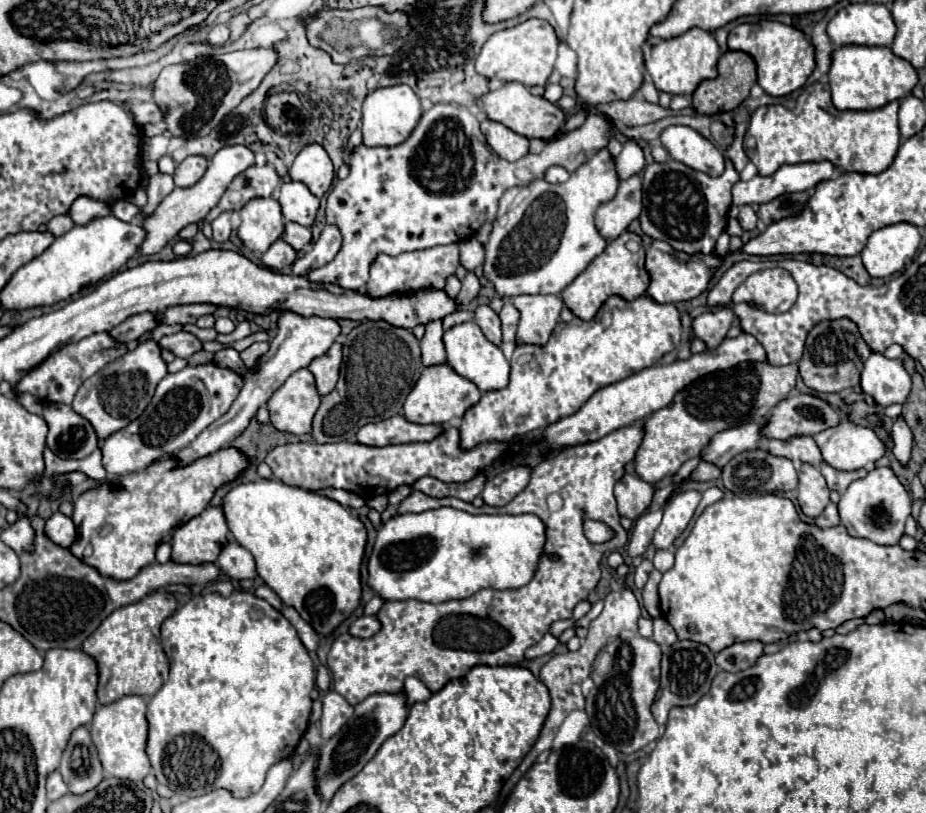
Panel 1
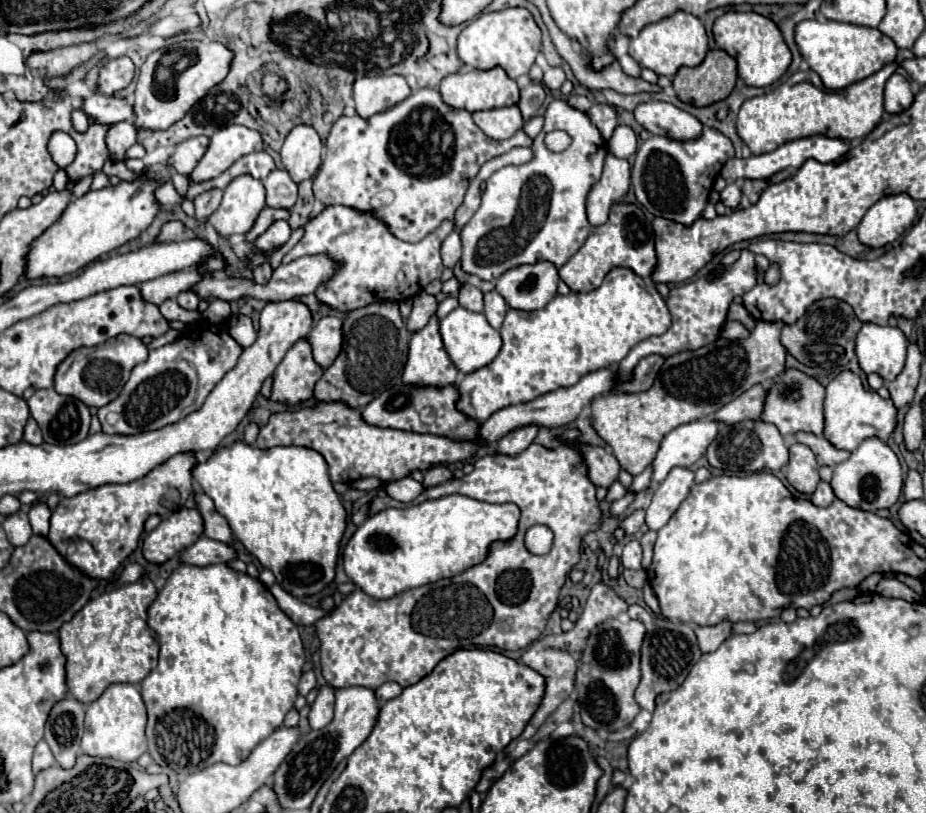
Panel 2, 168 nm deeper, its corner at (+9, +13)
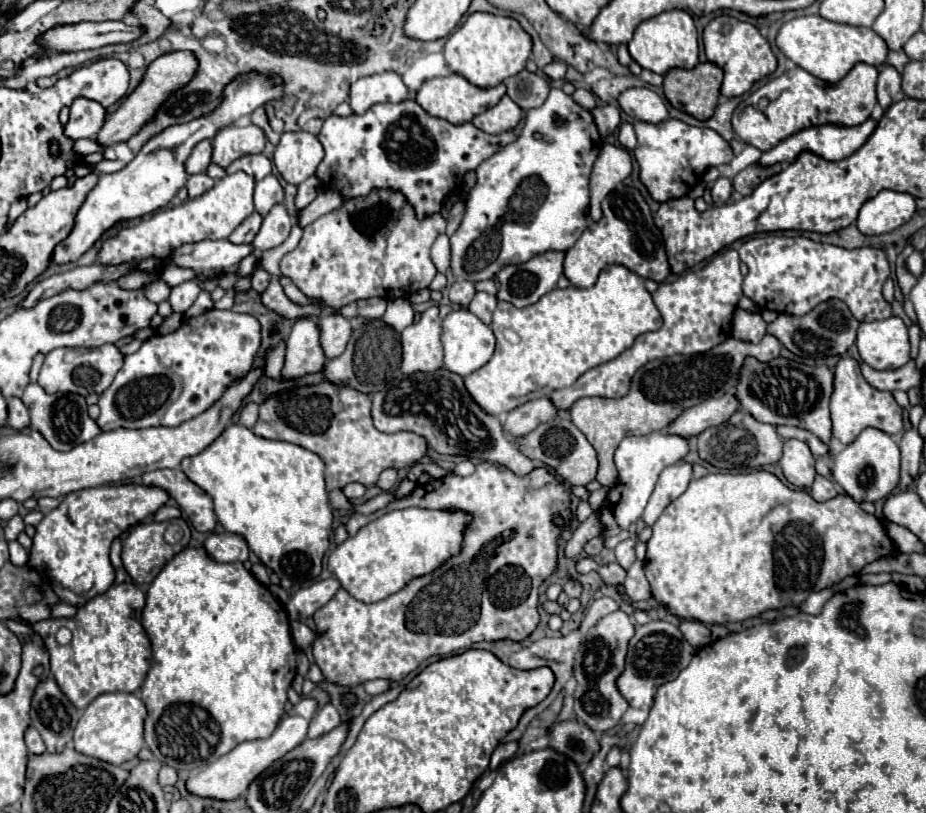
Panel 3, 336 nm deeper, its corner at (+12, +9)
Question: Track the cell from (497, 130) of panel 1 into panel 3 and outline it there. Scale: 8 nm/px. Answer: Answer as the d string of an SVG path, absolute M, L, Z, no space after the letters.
M503 96L497 106L475 116L471 122L487 134L501 134L513 130L521 118L523 118L523 110L509 96Z

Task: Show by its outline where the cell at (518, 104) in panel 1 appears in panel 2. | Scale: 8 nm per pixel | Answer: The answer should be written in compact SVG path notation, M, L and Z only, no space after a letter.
M492 68L492 70L460 70L454 74L448 74L442 78L438 92L442 94L442 102L446 102L452 108L468 110L468 112L480 112L480 110L490 110L490 108L502 108L502 106L512 106L518 104L518 86L512 78L502 68Z

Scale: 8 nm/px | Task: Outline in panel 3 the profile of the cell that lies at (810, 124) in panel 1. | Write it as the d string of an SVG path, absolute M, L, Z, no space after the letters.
M857 64L837 84L825 84L819 78L805 72L803 68L787 70L783 76L755 90L735 108L733 130L745 144L751 144L761 152L767 152L775 148L781 140L811 126L859 126L871 118L871 112L877 104L877 76L879 70L869 64Z

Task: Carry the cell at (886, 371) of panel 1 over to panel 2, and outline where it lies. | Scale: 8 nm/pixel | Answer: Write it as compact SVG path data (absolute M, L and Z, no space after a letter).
M862 324L856 338L856 356L860 368L870 374L880 374L886 382L892 382L904 368L908 340L900 328Z

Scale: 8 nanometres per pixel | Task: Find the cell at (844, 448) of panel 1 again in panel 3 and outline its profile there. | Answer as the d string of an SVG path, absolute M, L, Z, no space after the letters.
M841 358L835 368L833 394L831 394L831 420L833 420L833 438L841 444L851 444L865 428L877 428L889 436L903 432L903 410L897 406L891 392L881 392L871 388L861 376L859 362L853 358Z

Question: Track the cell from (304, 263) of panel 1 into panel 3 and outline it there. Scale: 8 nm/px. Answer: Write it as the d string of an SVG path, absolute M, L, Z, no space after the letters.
M373 190L367 198L345 200L337 210L303 228L299 246L281 260L281 274L289 276L309 298L319 298L333 308L373 296L387 300L407 298L427 288L435 278L437 270L429 250L439 234L445 234L445 218L441 214L419 222L403 194Z

